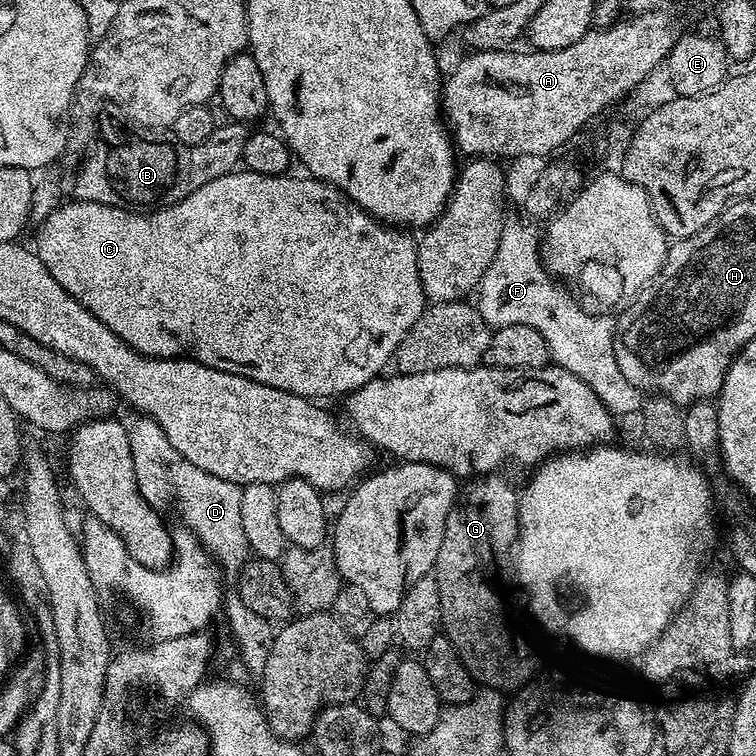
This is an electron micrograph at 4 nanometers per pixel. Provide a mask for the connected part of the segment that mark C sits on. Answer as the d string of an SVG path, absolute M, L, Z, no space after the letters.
M233 170L222 178L214 178L214 182L206 182L206 186L198 186L194 194L176 204L165 204L163 208L145 212L73 199L72 204L64 202L57 206L39 225L40 233L36 236L34 251L46 270L54 274L62 290L69 292L83 308L94 314L94 318L98 318L98 322L110 326L110 330L114 330L122 342L143 356L158 356L162 360L187 357L214 370L245 376L295 396L344 398L349 392L366 386L366 382L375 380L387 369L384 368L387 364L389 367L402 338L406 338L410 326L418 322L425 310L426 297L416 257L418 244L415 239L403 236L408 235L403 231L369 216L333 184L304 174L292 175L267 176L247 170Z

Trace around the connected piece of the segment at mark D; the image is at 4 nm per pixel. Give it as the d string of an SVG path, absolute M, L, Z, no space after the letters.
M140 418L136 425L131 425L128 437L136 467L136 481L143 496L149 502L156 502L159 496L164 500L173 496L184 515L183 523L191 528L206 551L215 557L219 567L224 570L239 569L250 556L246 530L242 530L241 485L226 482L206 470L198 470L198 466L185 460L178 450L174 450L174 446L170 446L158 422Z

